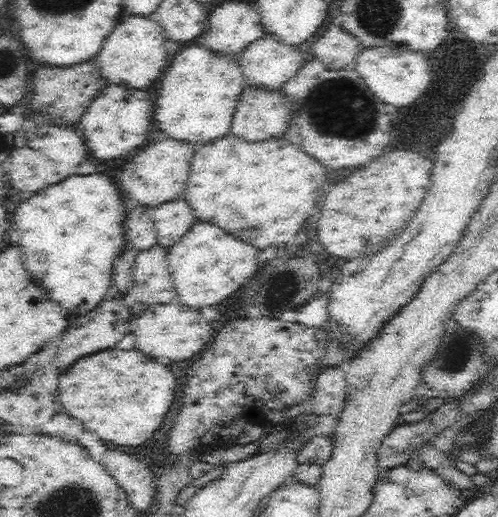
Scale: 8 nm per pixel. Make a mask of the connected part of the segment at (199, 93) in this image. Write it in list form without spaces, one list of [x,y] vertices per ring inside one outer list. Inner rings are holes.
[[[189,44],[175,54],[169,70],[165,70],[165,74],[161,76],[157,110],[155,110],[157,126],[165,133],[169,132],[171,136],[185,138],[185,140],[205,140],[207,142],[211,138],[227,134],[230,130],[231,116],[236,107],[236,100],[247,83],[235,54],[217,52],[206,44]]]

